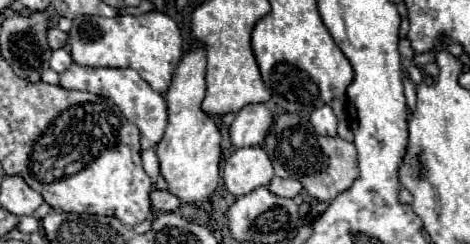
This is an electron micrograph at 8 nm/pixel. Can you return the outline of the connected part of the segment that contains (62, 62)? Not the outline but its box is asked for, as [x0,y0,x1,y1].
[51,50,73,70]

